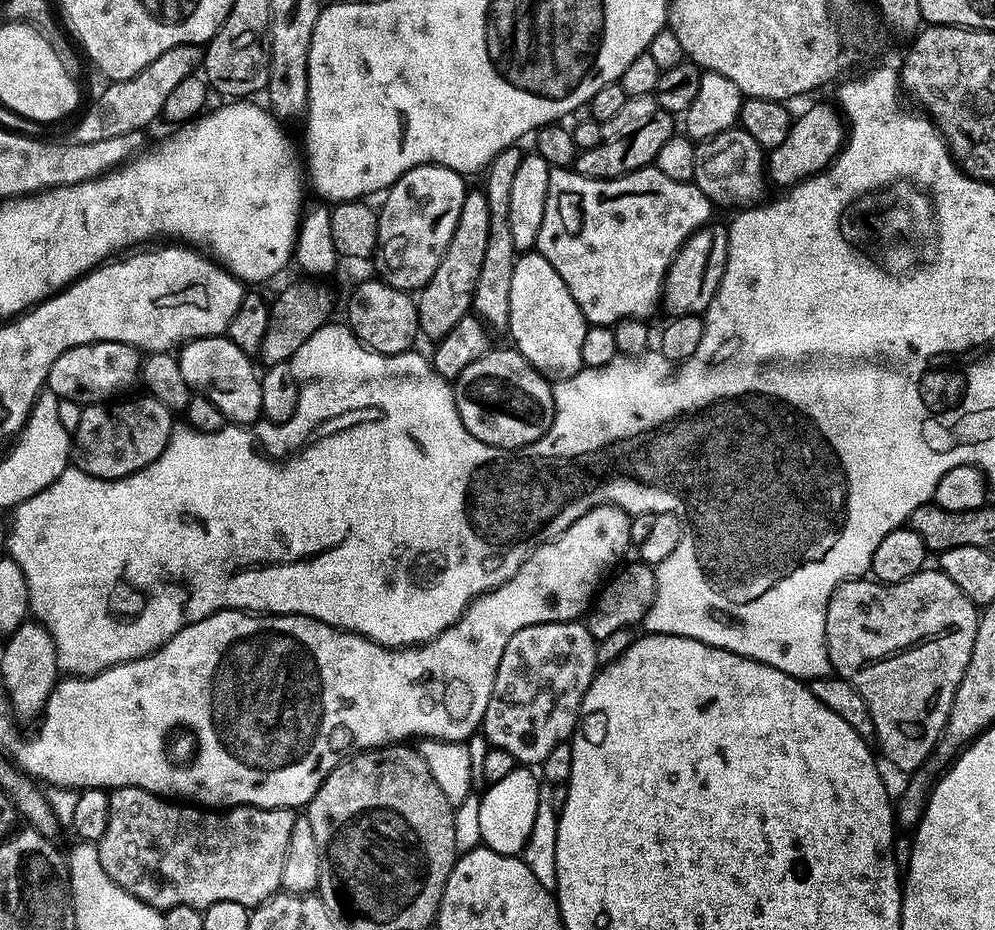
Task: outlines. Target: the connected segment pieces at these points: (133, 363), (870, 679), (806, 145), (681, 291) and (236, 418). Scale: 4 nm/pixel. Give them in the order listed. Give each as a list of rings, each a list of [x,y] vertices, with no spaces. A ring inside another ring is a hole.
[[[94,342],[74,346],[66,350],[54,362],[46,381],[47,387],[55,396],[72,398],[76,392],[85,392],[88,398],[112,398],[123,388],[128,388],[132,383],[139,381],[142,376],[142,353],[140,349],[130,346],[126,342]]]
[[[921,570],[914,573],[910,578],[906,578],[897,584],[885,584],[875,578],[853,578],[845,580],[839,584],[832,592],[830,602],[826,606],[826,646],[830,654],[832,672],[840,676],[846,682],[850,682],[862,694],[862,698],[868,707],[870,718],[874,722],[876,731],[875,743],[880,743],[880,748],[884,751],[884,756],[896,768],[901,768],[904,772],[912,772],[915,768],[920,768],[924,764],[924,759],[933,755],[936,742],[944,732],[944,723],[948,721],[950,706],[954,702],[954,694],[958,690],[958,682],[962,682],[962,674],[966,674],[966,666],[972,657],[974,650],[974,638],[976,637],[976,621],[978,619],[977,605],[972,603],[946,574],[939,570]]]
[[[816,104],[805,110],[801,116],[797,115],[792,121],[786,139],[778,146],[774,146],[766,156],[766,176],[780,187],[787,190],[794,184],[816,175],[828,167],[838,149],[846,139],[846,128],[842,123],[839,111],[827,108],[824,104]]]
[[[705,225],[680,248],[674,262],[668,268],[664,280],[662,306],[670,316],[701,315],[708,308],[720,285],[729,254],[729,240],[725,225]]]
[[[203,336],[189,340],[179,349],[178,359],[182,378],[190,382],[205,380],[208,383],[206,394],[218,410],[222,410],[225,421],[241,426],[251,426],[262,416],[262,386],[258,368],[252,365],[253,357],[238,350],[234,342],[223,336]]]

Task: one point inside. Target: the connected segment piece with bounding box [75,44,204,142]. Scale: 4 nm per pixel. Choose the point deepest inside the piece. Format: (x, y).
(128, 105)

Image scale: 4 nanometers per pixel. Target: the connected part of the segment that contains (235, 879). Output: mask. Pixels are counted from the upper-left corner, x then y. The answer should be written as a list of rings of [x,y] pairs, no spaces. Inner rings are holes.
[[[126,786],[125,788],[113,788],[108,792],[110,802],[110,818],[106,818],[106,830],[100,840],[95,841],[94,850],[98,858],[102,858],[102,870],[110,874],[122,890],[126,890],[134,898],[146,902],[152,908],[173,908],[174,906],[194,906],[198,909],[214,906],[214,902],[238,902],[249,910],[261,904],[263,900],[269,900],[271,896],[281,891],[282,862],[286,858],[286,846],[290,844],[290,830],[294,828],[297,813],[291,808],[255,808],[249,804],[243,804],[240,808],[227,810],[205,810],[200,806],[189,806],[184,802],[173,802],[163,796],[155,796],[141,788]]]

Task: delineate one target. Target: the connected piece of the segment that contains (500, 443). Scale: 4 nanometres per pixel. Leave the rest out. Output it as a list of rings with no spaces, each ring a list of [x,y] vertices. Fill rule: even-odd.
[[[515,347],[489,350],[478,362],[470,362],[462,374],[458,374],[452,384],[452,393],[458,406],[458,414],[474,438],[492,445],[493,448],[525,448],[540,440],[550,430],[556,416],[556,393],[549,377],[516,351]]]

